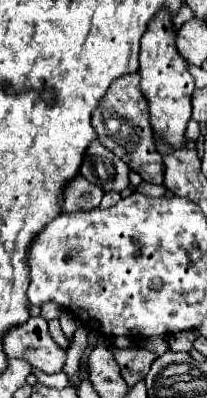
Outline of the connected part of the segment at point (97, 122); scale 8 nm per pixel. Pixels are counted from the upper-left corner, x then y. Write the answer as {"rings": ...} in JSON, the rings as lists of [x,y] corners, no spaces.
{"rings":[[[130,73],[116,79],[106,95],[100,99],[98,109],[92,113],[92,127],[98,133],[98,141],[118,155],[132,171],[136,171],[144,181],[162,185],[164,181],[164,165],[162,155],[154,145],[154,131],[148,119],[148,101],[140,91],[140,73]]]}

